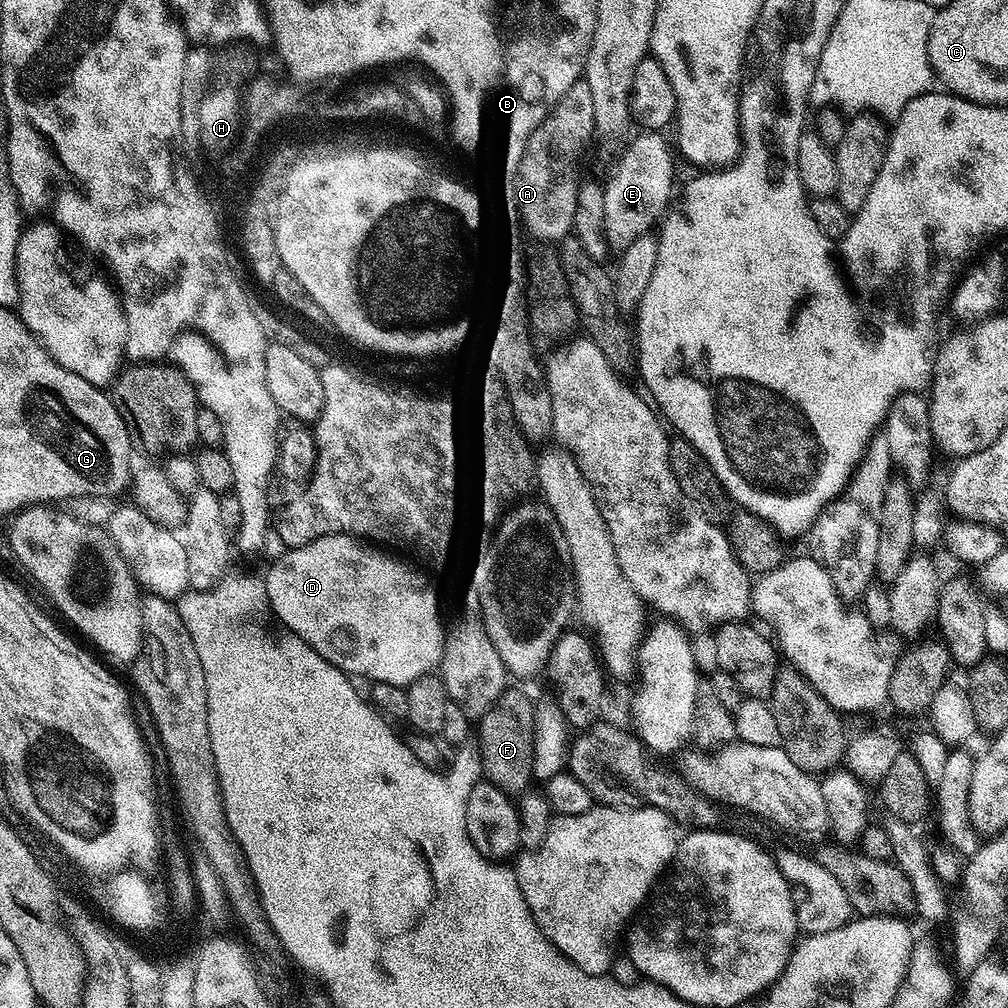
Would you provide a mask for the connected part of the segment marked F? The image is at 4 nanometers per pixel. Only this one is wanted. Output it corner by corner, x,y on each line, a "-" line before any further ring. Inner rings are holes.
507,687
490,710
479,717
480,766
482,776
487,783
498,786
509,797
516,798
529,791
528,783
534,780
532,774
533,744
536,740
536,706
533,699
518,688

